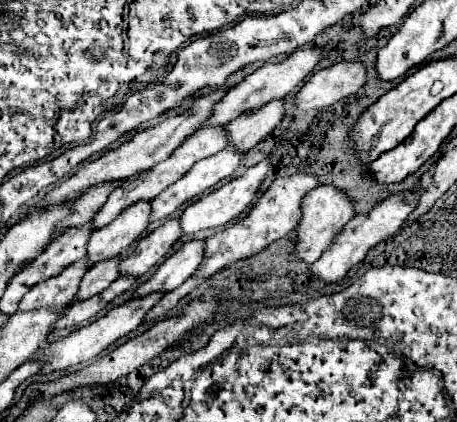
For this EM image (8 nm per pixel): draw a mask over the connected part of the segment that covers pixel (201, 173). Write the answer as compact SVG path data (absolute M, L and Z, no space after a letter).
M229 146L215 156L209 156L207 160L199 160L191 168L191 172L183 176L183 180L171 184L167 190L159 194L159 198L151 202L151 222L171 216L181 204L193 200L195 196L201 196L217 182L229 178L241 160L243 154L239 154L235 148Z

